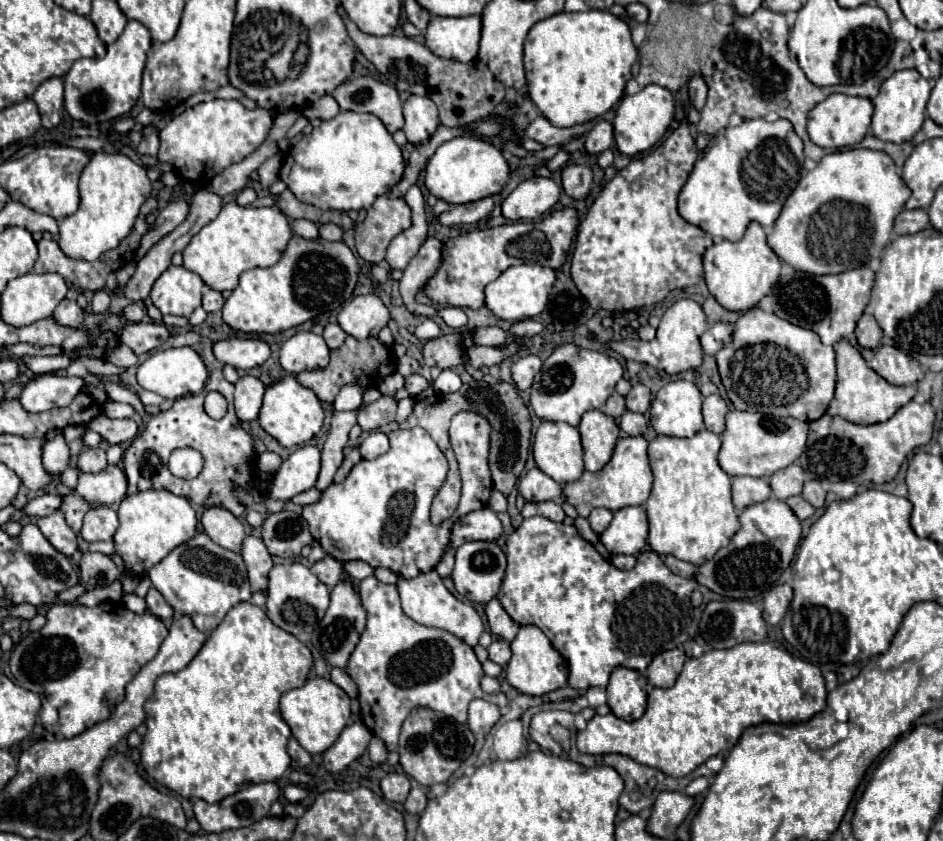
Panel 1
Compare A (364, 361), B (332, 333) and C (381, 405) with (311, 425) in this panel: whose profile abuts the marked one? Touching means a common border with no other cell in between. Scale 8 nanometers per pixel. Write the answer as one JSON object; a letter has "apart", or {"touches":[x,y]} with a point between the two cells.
{"A":{"touches":[308,387]},"B":"apart","C":"apart"}

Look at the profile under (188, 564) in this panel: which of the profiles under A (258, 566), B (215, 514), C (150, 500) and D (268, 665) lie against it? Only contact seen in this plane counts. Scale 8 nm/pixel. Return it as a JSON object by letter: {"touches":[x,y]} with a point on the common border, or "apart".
{"A":{"touches":[246,572]},"B":{"touches":[218,544]},"C":{"touches":[171,551]},"D":{"touches":[226,615]}}

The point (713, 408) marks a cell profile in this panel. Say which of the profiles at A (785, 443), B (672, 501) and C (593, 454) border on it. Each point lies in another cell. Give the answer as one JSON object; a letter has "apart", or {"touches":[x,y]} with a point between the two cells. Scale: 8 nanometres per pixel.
{"A":{"touches":[725,422]},"B":{"touches":[711,431]},"C":"apart"}

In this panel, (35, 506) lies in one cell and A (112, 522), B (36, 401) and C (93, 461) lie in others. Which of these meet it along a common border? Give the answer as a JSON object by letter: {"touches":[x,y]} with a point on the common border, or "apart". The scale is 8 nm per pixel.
{"A":"apart","B":"apart","C":"apart"}

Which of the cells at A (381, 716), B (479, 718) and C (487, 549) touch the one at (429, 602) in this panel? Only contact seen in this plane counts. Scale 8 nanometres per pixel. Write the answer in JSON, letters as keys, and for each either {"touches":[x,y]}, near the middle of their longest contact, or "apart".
{"A":{"touches":[427,625]},"B":"apart","C":{"touches":[464,599]}}

